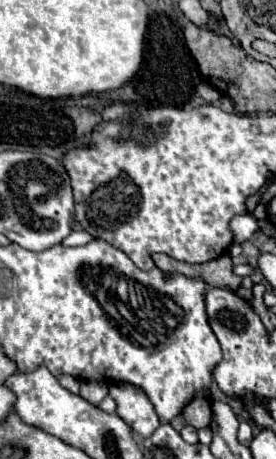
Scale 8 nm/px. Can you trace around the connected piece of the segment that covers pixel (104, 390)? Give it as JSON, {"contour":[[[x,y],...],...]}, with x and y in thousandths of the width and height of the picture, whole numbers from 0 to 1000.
{"contour":[[[297,832],[290,837],[290,863],[341,885],[355,885],[384,858],[391,858],[391,841],[377,832]]]}

